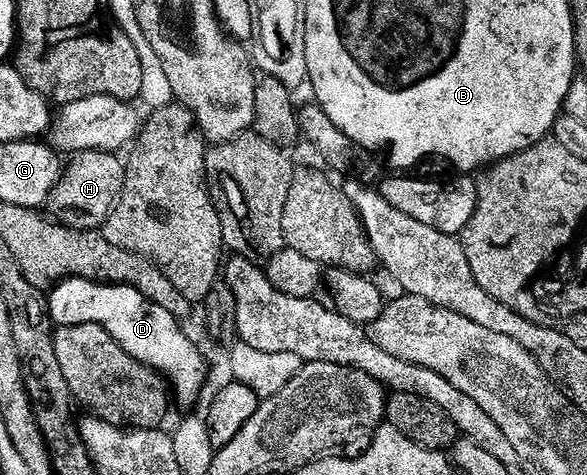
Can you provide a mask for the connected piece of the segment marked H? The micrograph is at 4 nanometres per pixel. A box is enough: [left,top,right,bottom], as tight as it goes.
[51,150,125,230]

